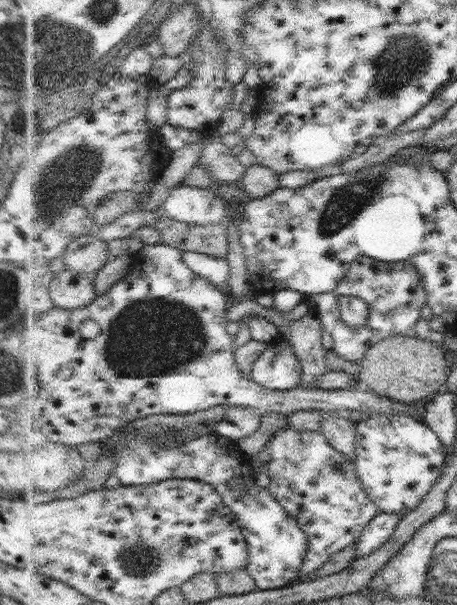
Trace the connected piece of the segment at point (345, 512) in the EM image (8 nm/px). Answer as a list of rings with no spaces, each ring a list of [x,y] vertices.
[[[289,424],[288,427],[275,434],[268,452],[272,456],[272,460],[267,464],[267,473],[272,479],[269,491],[274,494],[281,505],[287,508],[287,511],[300,520],[301,527],[309,535],[311,548],[300,576],[300,580],[309,581],[312,575],[329,563],[335,554],[352,546],[353,543],[359,542],[364,531],[380,515],[381,511],[365,492],[356,461],[349,460],[333,447],[323,429],[307,432],[295,430]]]

